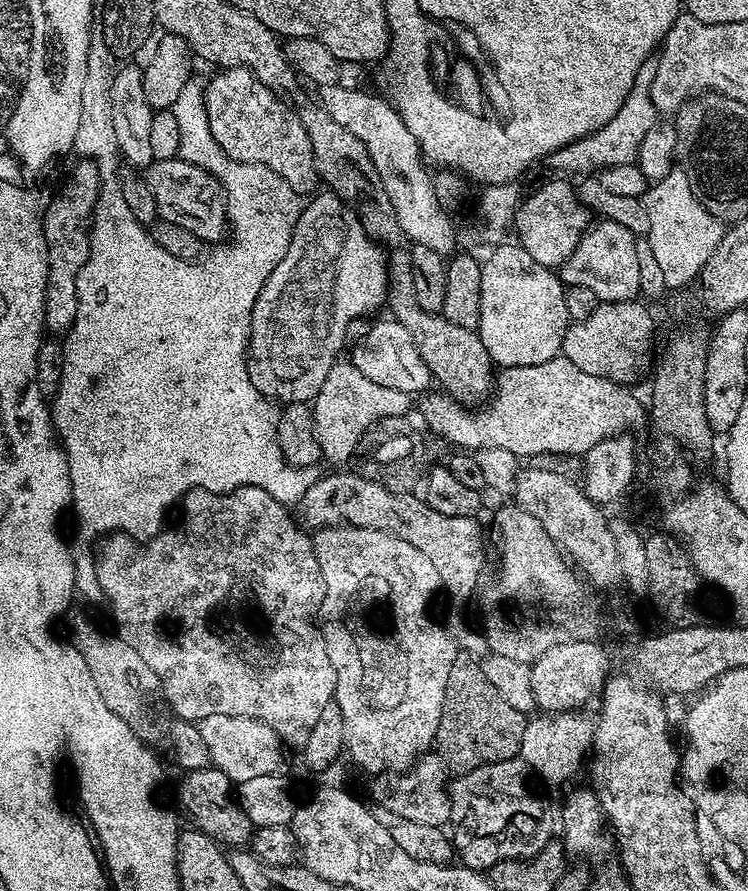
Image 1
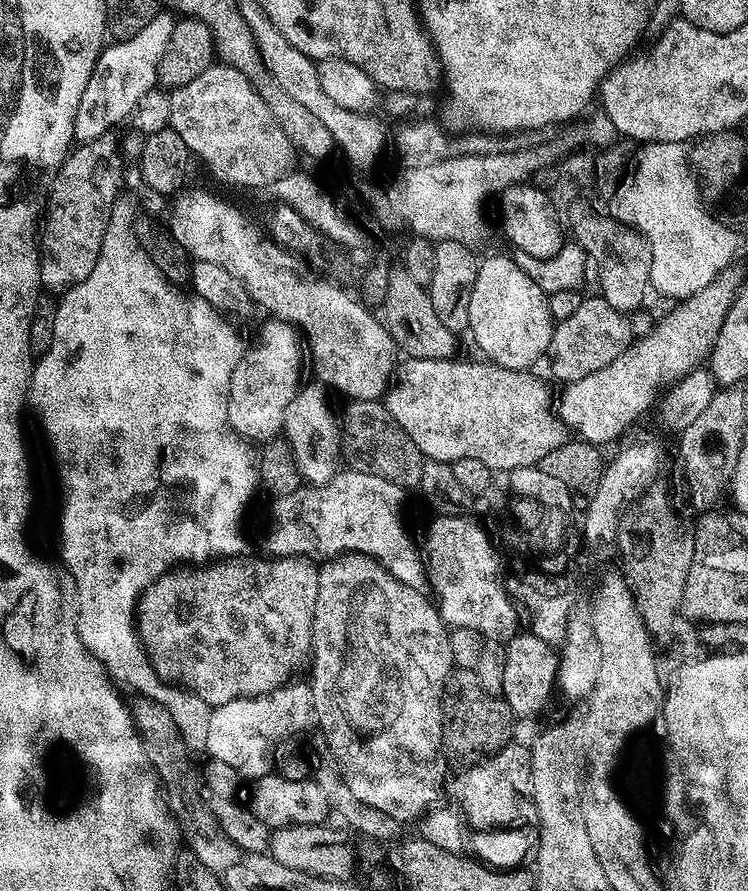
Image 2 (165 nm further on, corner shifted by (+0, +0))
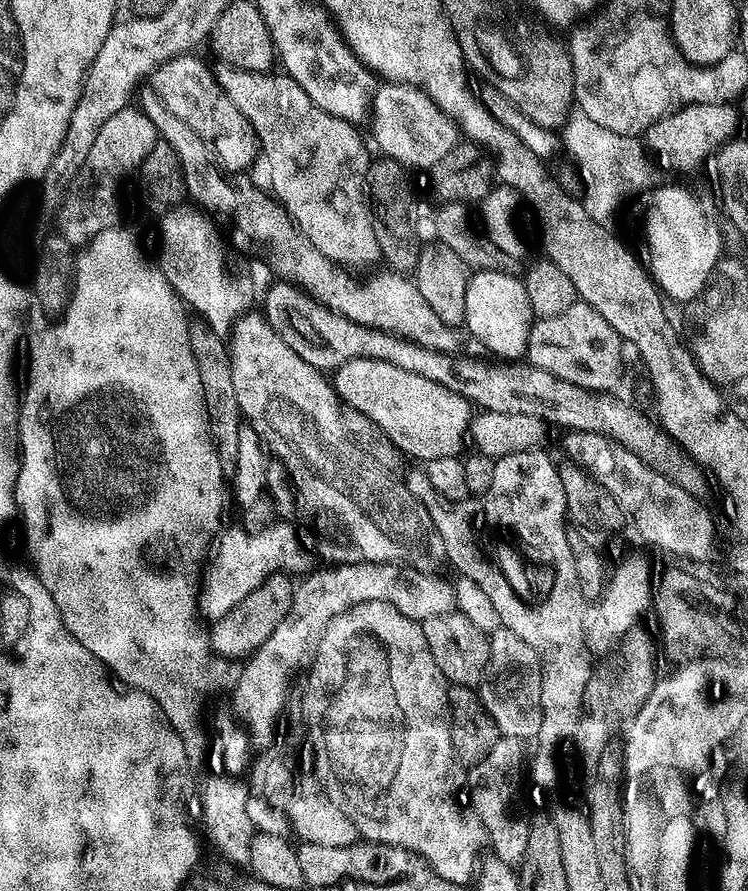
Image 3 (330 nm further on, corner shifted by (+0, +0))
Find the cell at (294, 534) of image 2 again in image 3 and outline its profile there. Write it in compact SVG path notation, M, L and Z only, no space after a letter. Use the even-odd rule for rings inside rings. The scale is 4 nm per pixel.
M275 522L257 533L248 533L236 523L229 528L227 525L219 533L202 578L202 612L207 619L209 616L209 621L214 622L226 615L271 576L292 572L308 574L313 571L313 553L306 547L297 525L286 523L290 522Z

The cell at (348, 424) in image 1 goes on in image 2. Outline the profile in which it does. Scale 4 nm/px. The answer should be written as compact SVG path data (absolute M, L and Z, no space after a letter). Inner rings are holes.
M310 380L301 385L286 406L283 416L282 434L292 451L292 459L301 479L311 487L329 484L339 469L342 456L342 442L339 419L332 412L326 394L327 385Z

